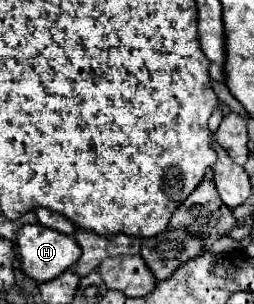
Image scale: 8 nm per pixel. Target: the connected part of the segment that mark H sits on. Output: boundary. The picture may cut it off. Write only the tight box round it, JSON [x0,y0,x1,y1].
[16,225,80,283]

